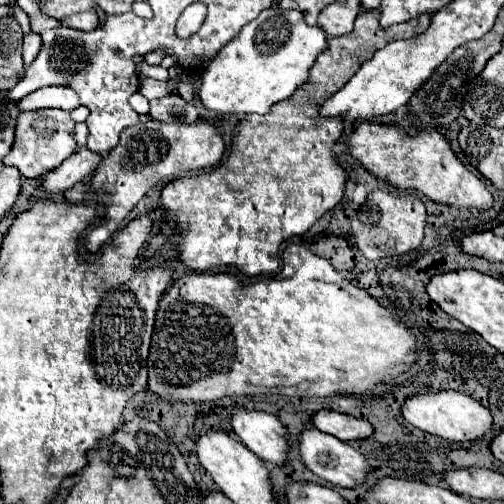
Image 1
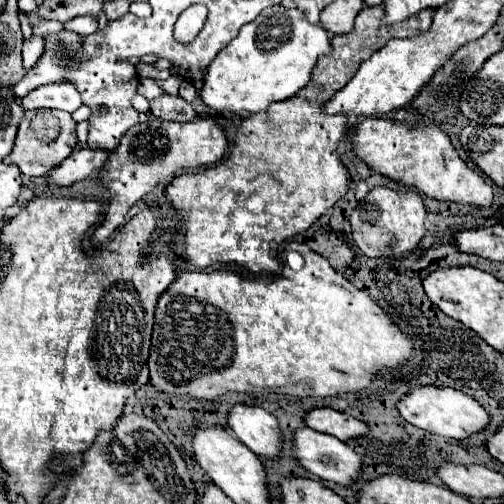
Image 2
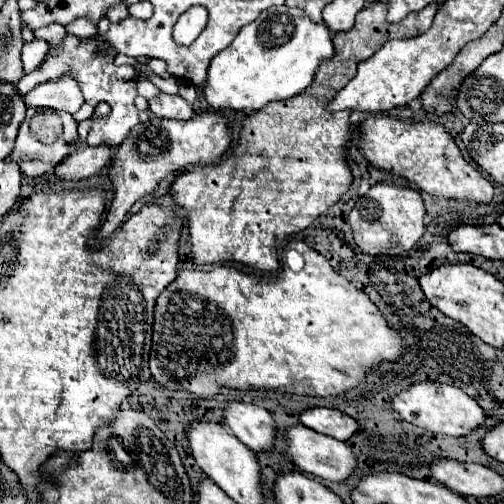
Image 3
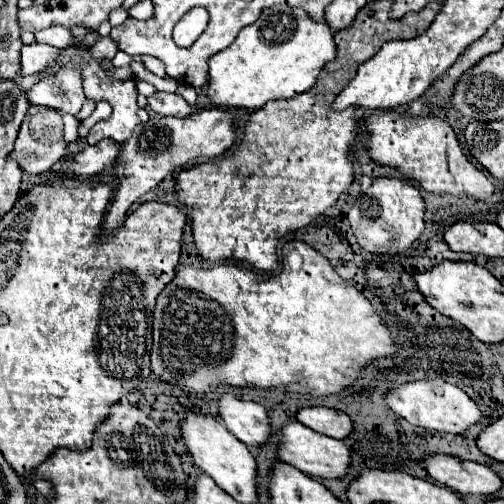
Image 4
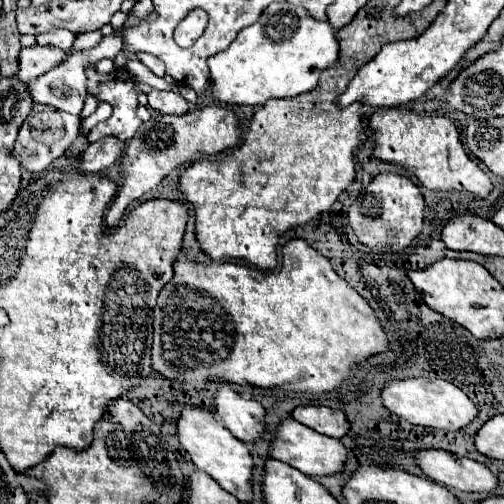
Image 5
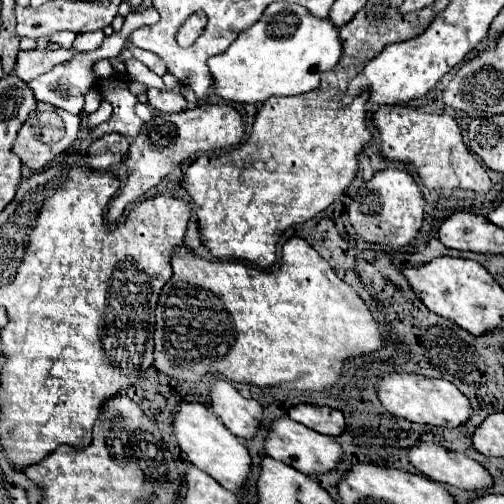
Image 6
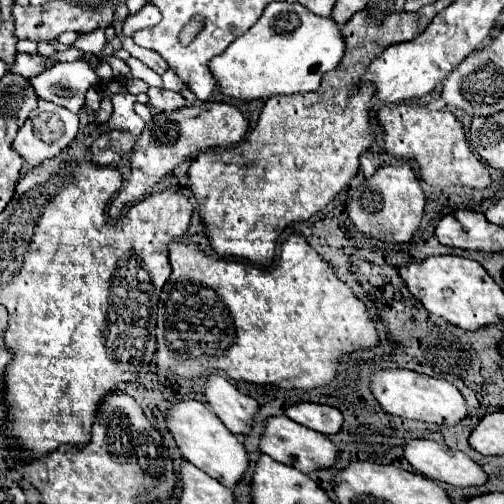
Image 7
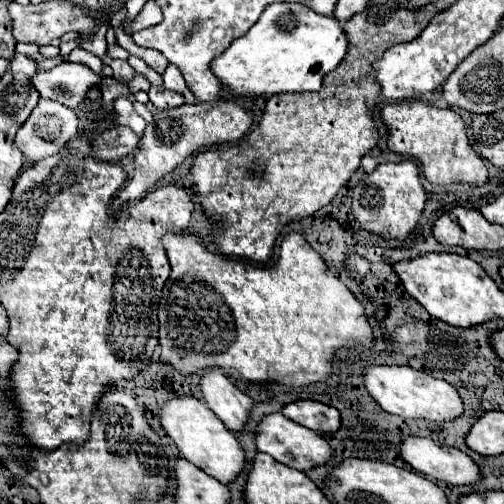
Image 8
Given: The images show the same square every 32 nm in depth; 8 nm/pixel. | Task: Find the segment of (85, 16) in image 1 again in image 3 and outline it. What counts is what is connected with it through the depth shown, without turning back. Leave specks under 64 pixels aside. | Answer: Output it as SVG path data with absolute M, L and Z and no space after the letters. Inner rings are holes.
M78 19L65 27L67 32L74 34L79 38L88 38L96 35L97 26L86 19Z

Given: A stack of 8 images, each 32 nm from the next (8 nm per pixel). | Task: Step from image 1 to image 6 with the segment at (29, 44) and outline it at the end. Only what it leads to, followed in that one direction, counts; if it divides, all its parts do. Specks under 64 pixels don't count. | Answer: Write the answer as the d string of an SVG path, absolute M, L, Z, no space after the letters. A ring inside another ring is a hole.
M72 48L64 50L50 50L50 52L40 52L40 50L30 50L30 52L18 52L18 60L16 60L16 68L14 74L22 76L26 82L34 80L38 74L48 72L52 66L66 62L74 58Z

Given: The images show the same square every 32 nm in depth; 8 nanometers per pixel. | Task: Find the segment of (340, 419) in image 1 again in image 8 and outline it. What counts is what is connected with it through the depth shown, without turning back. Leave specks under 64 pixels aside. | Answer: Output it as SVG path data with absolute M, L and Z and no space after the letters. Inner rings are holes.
M296 400L282 408L282 414L290 420L294 420L300 426L306 426L314 432L328 434L336 432L340 426L340 412L328 404L316 402L316 400Z

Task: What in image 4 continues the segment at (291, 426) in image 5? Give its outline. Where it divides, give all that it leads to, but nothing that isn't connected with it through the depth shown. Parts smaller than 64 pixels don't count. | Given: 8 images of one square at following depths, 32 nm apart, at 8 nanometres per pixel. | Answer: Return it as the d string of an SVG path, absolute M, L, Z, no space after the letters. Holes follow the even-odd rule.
M288 422L282 426L282 436L280 436L276 456L278 456L278 460L298 468L304 474L320 476L320 478L340 478L346 474L346 468L350 464L348 448L344 446L342 440L318 434L318 432L302 426L300 422Z

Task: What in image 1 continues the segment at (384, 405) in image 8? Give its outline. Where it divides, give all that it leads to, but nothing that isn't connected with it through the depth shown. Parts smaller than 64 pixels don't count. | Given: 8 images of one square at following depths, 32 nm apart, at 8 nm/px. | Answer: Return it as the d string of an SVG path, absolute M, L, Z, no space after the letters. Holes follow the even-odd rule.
M422 390L412 396L408 396L402 406L402 416L406 422L412 426L436 434L440 438L448 438L454 442L464 442L464 440L476 440L482 434L486 434L492 426L492 416L490 412L478 404L474 398L454 392L454 390Z

